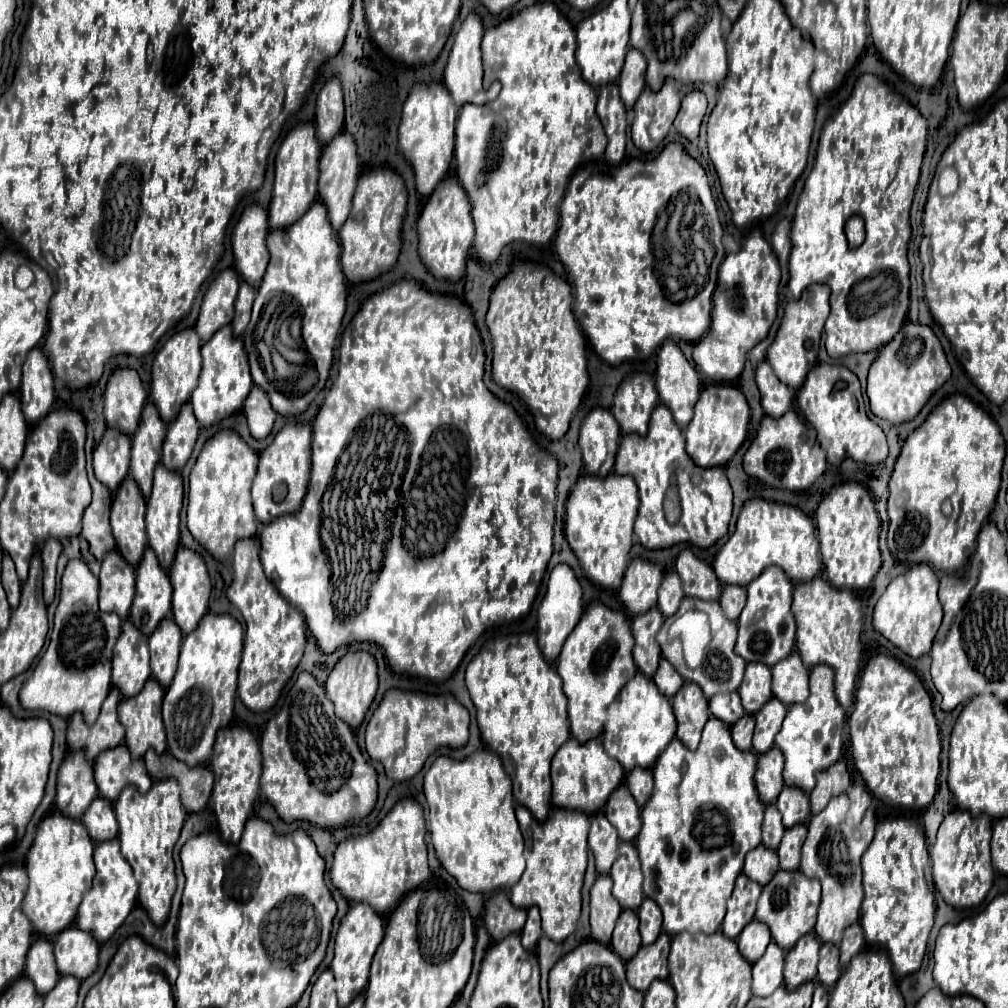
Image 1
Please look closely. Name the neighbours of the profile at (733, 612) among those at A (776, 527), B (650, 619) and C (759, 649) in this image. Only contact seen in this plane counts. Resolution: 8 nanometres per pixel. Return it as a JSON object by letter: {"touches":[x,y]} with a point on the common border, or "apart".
{"A":{"touches":[734,585]},"B":"apart","C":{"touches":[745,604]}}

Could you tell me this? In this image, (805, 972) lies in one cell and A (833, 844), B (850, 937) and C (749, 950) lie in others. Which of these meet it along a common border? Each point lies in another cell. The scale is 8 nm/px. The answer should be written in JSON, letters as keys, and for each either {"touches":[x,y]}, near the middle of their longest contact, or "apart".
{"A":{"touches":[817,937]},"B":"apart","C":"apart"}

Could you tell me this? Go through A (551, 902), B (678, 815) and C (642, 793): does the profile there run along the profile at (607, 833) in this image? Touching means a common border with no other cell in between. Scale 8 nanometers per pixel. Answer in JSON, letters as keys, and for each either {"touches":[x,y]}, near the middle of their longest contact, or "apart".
{"A":{"touches":[588,833]},"B":"apart","C":"apart"}

